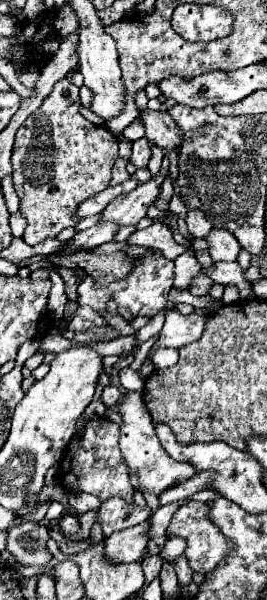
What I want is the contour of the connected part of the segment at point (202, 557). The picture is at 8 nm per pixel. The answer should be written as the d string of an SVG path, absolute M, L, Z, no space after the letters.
M186 501L184 505L178 507L166 529L166 537L168 539L182 537L186 541L184 555L188 559L188 565L194 573L202 573L202 575L212 573L234 551L234 543L228 537L224 537L224 533L210 521L208 503L200 503L200 501Z

